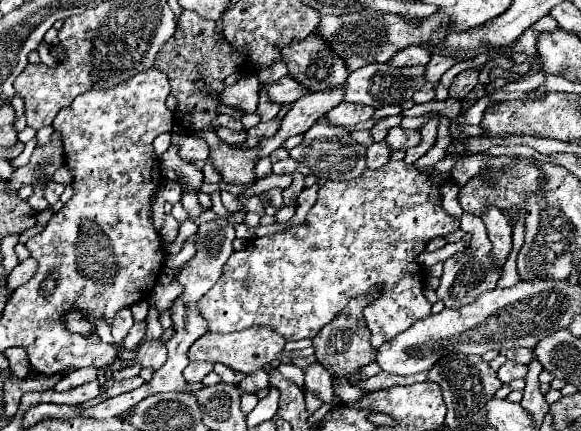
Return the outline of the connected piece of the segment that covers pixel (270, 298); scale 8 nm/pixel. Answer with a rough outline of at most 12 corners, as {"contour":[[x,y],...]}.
{"contour":[[405,162],[325,182],[233,252],[211,332],[315,338],[349,302],[379,348],[431,314],[417,256],[459,230]]}

